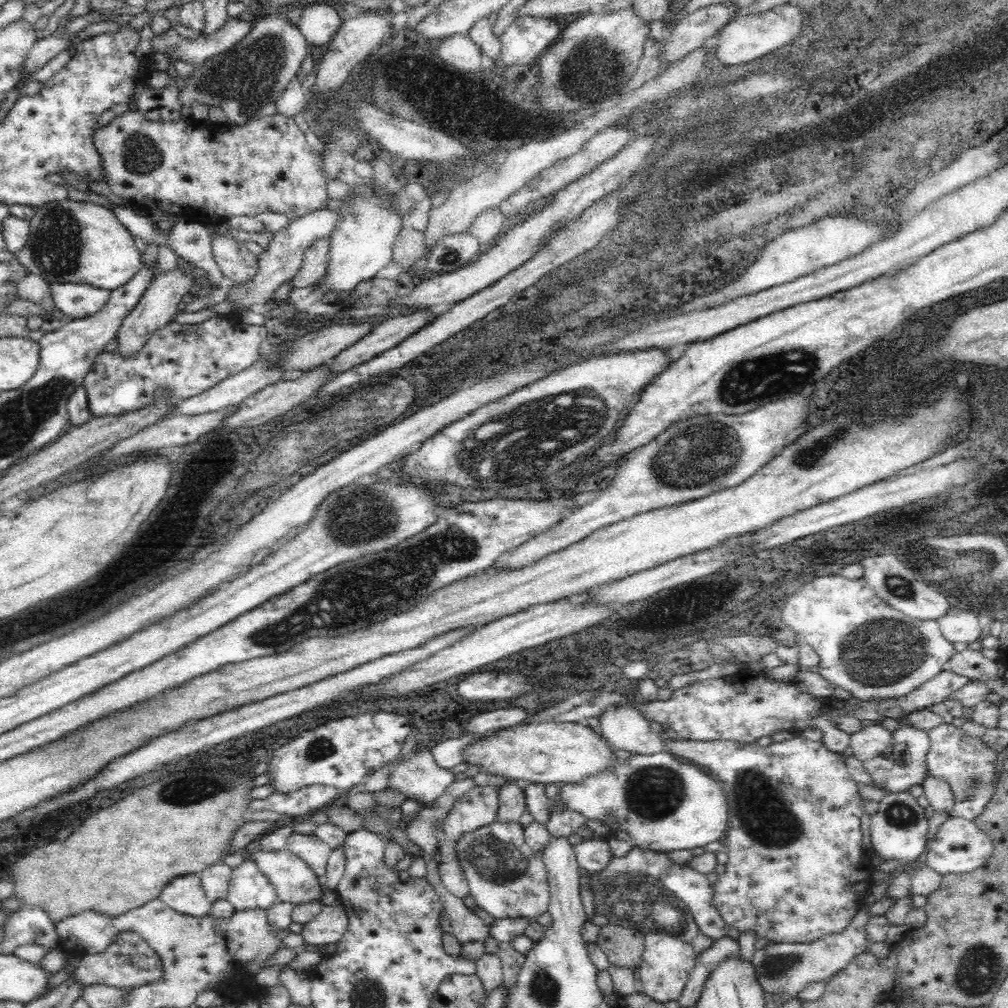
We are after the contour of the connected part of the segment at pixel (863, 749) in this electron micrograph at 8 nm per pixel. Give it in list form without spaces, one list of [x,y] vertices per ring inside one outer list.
[[[866,723],[862,730],[850,735],[849,746],[854,752],[853,757],[864,763],[880,757],[890,745],[890,740],[890,729],[880,724]]]

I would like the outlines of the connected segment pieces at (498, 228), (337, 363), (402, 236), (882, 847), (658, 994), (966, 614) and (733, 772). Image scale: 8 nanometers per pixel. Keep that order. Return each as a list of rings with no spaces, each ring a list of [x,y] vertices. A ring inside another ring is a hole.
[[[499,207],[481,212],[470,226],[468,233],[476,238],[480,246],[490,246],[498,236],[501,236],[508,226],[505,216]]]
[[[422,310],[422,312],[416,311],[410,316],[398,316],[373,325],[372,330],[364,338],[352,346],[344,348],[342,352],[328,360],[324,365],[330,369],[332,376],[350,370],[353,366],[394,348],[404,338],[411,336],[416,330],[420,330],[424,324],[432,322],[434,318],[436,318],[434,312]]]
[[[414,227],[402,228],[394,241],[393,261],[406,270],[412,267],[424,252],[424,235]]]
[[[907,791],[888,793],[880,800],[880,810],[872,815],[870,824],[870,839],[875,852],[884,860],[902,860],[902,862],[914,862],[922,855],[926,848],[926,836],[928,836],[928,822],[924,818],[922,806],[918,806],[917,798]]]
[[[658,932],[644,934],[644,952],[640,964],[640,986],[643,992],[658,1002],[676,1000],[689,979],[694,968],[695,952],[689,943],[679,936],[669,936]]]
[[[950,606],[940,618],[936,618],[939,629],[950,642],[974,642],[980,640],[982,628],[978,623],[977,613]]]
[[[797,735],[790,740],[783,739],[772,742],[770,746],[759,746],[754,742],[736,742],[734,740],[665,740],[664,745],[669,754],[704,769],[724,785],[729,811],[728,836],[726,836],[725,849],[728,861],[725,872],[720,874],[713,884],[713,902],[728,927],[735,928],[739,934],[752,931],[755,938],[765,938],[770,943],[809,943],[827,934],[840,934],[858,913],[860,907],[860,894],[854,888],[859,882],[870,883],[870,874],[860,872],[864,868],[864,847],[862,846],[863,833],[861,832],[861,816],[864,813],[862,798],[857,783],[853,780],[841,753],[830,752],[820,741],[812,741]]]

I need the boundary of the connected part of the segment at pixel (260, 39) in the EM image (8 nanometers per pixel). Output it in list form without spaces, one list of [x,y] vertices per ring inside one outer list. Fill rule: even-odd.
[[[270,14],[270,16],[258,20],[254,27],[248,30],[248,34],[245,34],[242,40],[234,44],[232,48],[211,56],[202,64],[194,66],[194,72],[187,78],[184,78],[188,79],[188,85],[180,91],[179,100],[182,100],[184,106],[190,107],[192,102],[198,102],[198,104],[204,104],[204,106],[208,107],[208,104],[216,104],[214,94],[218,94],[220,98],[238,100],[242,116],[250,121],[252,119],[272,116],[277,112],[276,99],[297,76],[300,64],[306,58],[306,50],[308,50],[306,46],[308,46],[307,40],[300,32],[300,29],[298,29],[297,20],[292,24],[282,14]]]

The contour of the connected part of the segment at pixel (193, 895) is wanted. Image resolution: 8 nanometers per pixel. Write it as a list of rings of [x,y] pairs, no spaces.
[[[185,874],[173,878],[165,886],[159,898],[182,914],[202,917],[211,912],[211,903],[202,889],[199,874]]]

